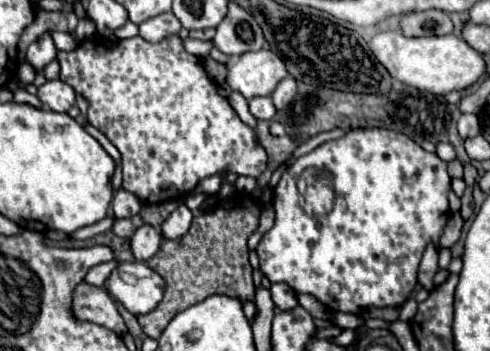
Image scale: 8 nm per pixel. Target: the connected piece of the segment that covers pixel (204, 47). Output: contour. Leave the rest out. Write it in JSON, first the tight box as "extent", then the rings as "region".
{"extent":[184,38,212,56],"region":[[[186,38],[184,40],[184,48],[194,54],[194,56],[208,56],[212,44],[210,42],[204,42],[204,40],[194,40],[194,38]]]}

